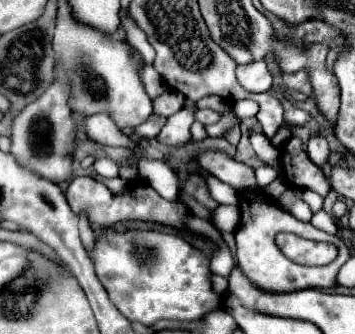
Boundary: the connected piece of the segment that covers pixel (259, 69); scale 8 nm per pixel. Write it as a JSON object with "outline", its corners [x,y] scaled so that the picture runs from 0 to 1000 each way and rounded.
{"outline":[[[718,183],[701,195],[668,195],[668,243],[685,260],[713,260],[713,278],[763,266],[763,219],[746,183]]]}

